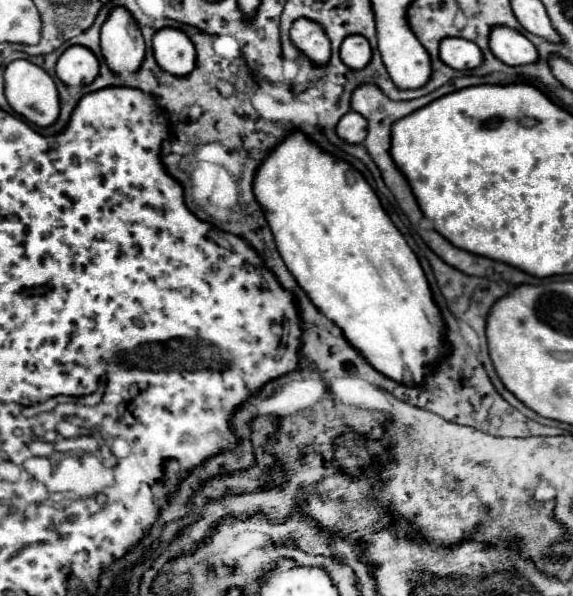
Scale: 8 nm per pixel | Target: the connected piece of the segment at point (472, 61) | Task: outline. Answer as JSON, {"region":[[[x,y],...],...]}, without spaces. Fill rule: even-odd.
{"region":[[[447,37],[441,41],[441,59],[453,69],[465,71],[479,67],[483,63],[483,53],[473,41],[461,37]]]}

